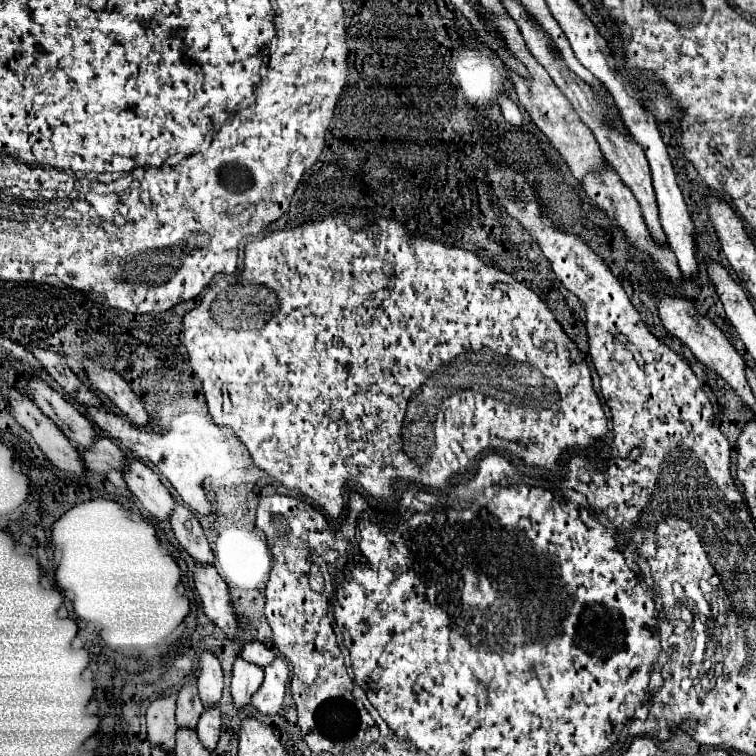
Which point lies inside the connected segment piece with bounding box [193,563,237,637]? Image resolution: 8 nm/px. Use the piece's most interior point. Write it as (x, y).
(212, 589)

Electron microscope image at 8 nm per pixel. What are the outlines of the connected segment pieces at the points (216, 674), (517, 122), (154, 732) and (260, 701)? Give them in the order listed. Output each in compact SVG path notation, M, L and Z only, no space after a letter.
M205 649L199 657L197 685L199 685L199 697L203 705L209 707L219 703L223 691L223 671L217 655L211 649Z
M501 97L501 99L499 99L499 105L501 105L501 111L503 111L503 117L505 117L511 125L515 125L515 127L521 127L521 125L523 125L523 115L521 115L519 107L517 107L511 99Z
M175 695L157 697L147 707L147 735L151 745L159 745L167 751L173 751L175 747L175 733L177 733L177 721L175 721Z
M277 657L273 663L265 667L265 679L261 687L253 693L251 705L261 713L277 713L281 709L287 685L289 685L289 667L281 657Z

